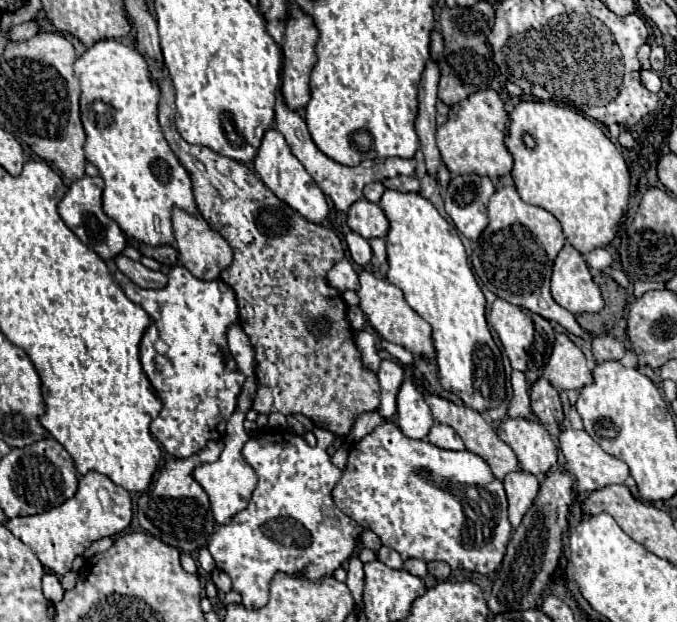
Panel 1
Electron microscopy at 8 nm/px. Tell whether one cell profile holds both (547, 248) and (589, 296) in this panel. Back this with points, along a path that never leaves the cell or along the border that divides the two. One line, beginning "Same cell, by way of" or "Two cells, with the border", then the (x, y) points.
Two cells, with the border (567, 242), (555, 258), (550, 279), (550, 291), (559, 306), (566, 308), (569, 312), (576, 315)

